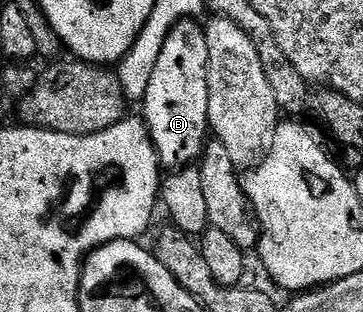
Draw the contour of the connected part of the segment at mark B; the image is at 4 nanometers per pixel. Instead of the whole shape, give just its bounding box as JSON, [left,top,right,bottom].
[143,19,209,170]

